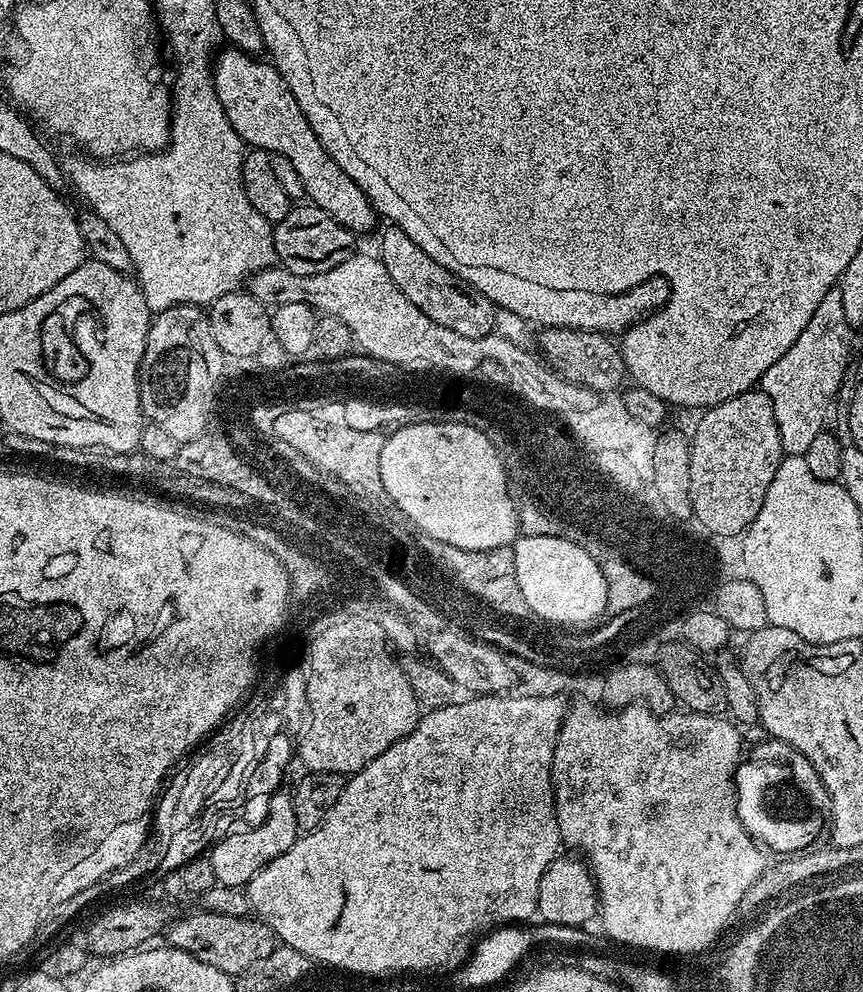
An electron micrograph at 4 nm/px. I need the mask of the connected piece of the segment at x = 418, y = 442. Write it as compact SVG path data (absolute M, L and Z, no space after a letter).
M408 424L389 435L382 446L382 485L390 498L430 539L464 551L488 552L507 548L518 536L517 501L505 496L504 478L488 441L472 428L420 427Z

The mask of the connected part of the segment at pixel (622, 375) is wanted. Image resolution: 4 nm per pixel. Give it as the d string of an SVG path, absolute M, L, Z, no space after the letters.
M546 328L539 333L539 355L561 381L589 388L592 392L612 392L625 387L628 367L615 339L602 332L579 332L573 328Z

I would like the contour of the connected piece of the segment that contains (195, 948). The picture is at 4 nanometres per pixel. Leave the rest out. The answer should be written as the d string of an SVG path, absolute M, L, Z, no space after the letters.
M197 911L182 917L181 920L173 919L168 924L167 943L173 948L194 954L194 958L206 962L206 966L215 966L228 975L232 975L233 972L240 971L240 968L248 967L252 960L260 959L260 956L264 956L264 953L271 948L273 935L270 934L270 927L263 921L252 918L246 924L248 916L227 917L226 914L217 912Z

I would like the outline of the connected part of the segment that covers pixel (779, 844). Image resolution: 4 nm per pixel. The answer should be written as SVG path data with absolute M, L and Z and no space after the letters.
M754 759L741 761L736 768L736 812L744 829L752 835L753 839L763 843L765 847L777 855L795 855L811 849L820 834L819 815L813 814L803 821L773 819L765 812L763 803L765 796L771 788L787 781L787 767L774 762L758 762Z

